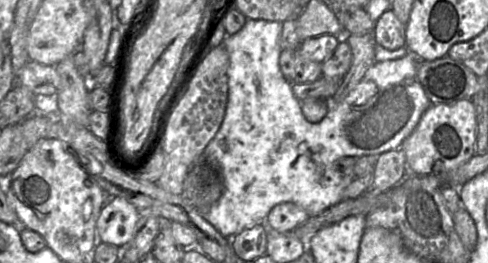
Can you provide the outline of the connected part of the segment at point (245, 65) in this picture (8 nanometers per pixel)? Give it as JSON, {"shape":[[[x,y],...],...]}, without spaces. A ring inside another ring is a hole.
{"shape":[[[247,19],[245,25],[234,35],[226,35],[223,40],[223,44],[229,55],[229,67],[228,67],[228,101],[225,111],[223,122],[216,133],[215,137],[206,146],[203,157],[213,164],[216,164],[223,176],[224,190],[221,197],[213,203],[207,210],[199,210],[203,217],[215,227],[224,237],[234,237],[243,229],[252,227],[258,223],[265,223],[265,220],[270,210],[279,203],[292,202],[312,217],[322,213],[324,210],[338,204],[343,200],[344,188],[352,180],[349,177],[343,177],[335,168],[335,162],[341,157],[360,157],[367,155],[379,156],[390,150],[398,149],[401,147],[403,141],[413,132],[417,126],[421,116],[431,105],[428,100],[423,87],[417,78],[417,65],[418,58],[411,52],[409,52],[406,46],[396,50],[388,50],[378,44],[375,46],[375,60],[374,63],[365,73],[360,82],[354,87],[354,89],[345,97],[345,99],[339,104],[330,108],[326,116],[318,123],[309,122],[303,115],[301,109],[301,102],[295,97],[292,91],[292,83],[287,81],[281,72],[279,66],[279,56],[281,52],[280,47],[280,35],[282,31],[282,22],[279,21],[266,21],[258,19]]]}

